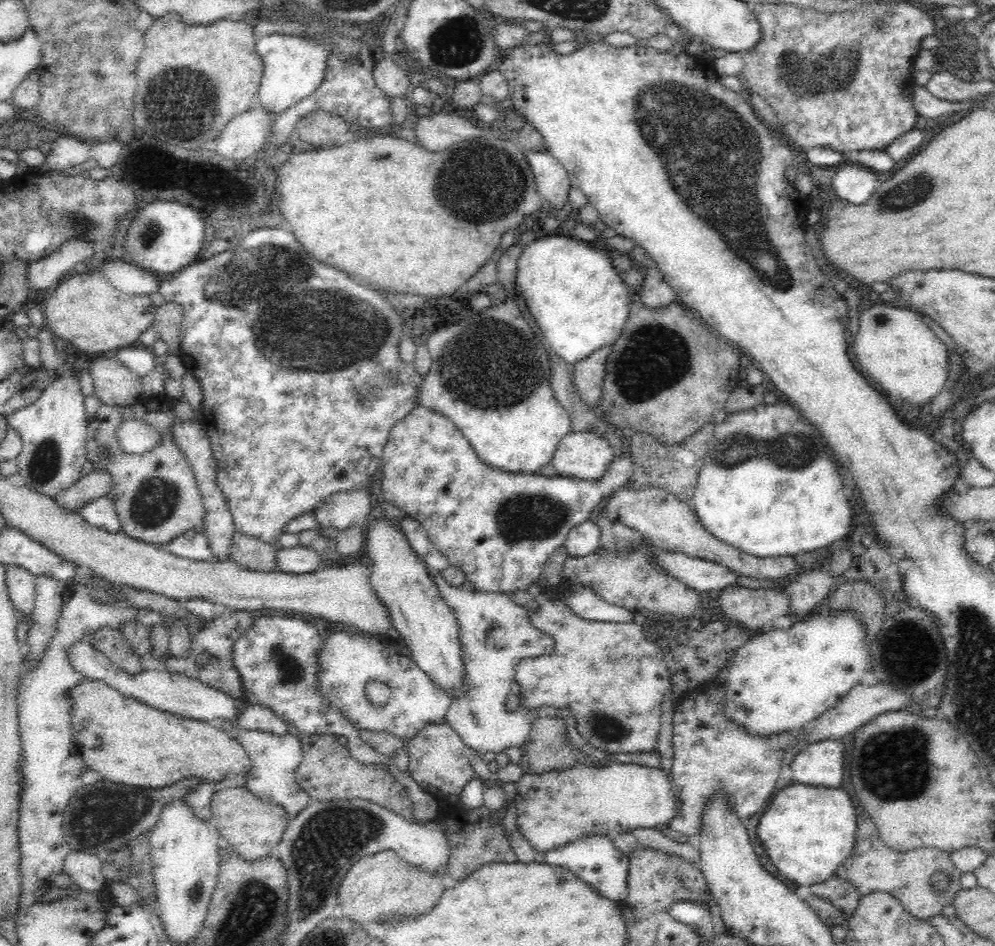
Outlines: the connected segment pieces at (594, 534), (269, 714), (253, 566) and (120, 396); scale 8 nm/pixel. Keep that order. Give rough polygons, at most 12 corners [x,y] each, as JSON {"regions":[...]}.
{"regions":[[[588,519],[572,528],[563,545],[569,556],[599,548],[600,527]],[[251,701],[237,724],[284,735],[291,731],[268,707]],[[233,534],[231,560],[243,569],[279,570],[277,550],[262,539]],[[116,358],[85,360],[93,395],[128,407],[144,395],[142,378]]]}

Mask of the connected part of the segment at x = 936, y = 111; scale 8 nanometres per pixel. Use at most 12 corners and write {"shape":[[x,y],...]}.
{"shape":[[913,85],[918,116],[938,118],[958,110],[977,109],[974,101],[940,100],[924,86]]}

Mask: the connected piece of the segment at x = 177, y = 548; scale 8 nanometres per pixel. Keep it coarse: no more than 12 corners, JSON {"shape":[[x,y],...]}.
{"shape":[[193,528],[174,536],[164,549],[174,556],[208,561],[205,533]]}

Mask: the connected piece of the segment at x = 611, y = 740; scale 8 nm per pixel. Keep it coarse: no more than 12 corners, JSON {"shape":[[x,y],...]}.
{"shape":[[528,621],[554,652],[515,670],[519,705],[570,709],[588,745],[654,750],[671,688],[642,625]]}

